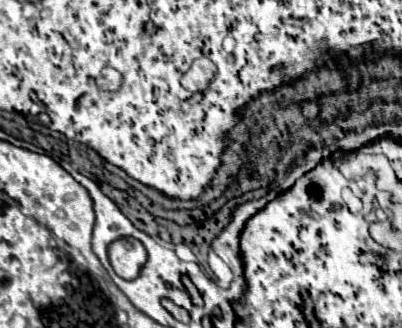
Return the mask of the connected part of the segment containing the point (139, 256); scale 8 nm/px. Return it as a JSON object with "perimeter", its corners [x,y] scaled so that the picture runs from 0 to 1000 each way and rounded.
{"perimeter":[[[296,726],[271,744],[271,799],[301,848],[336,848],[361,793],[366,768],[336,726]]]}

